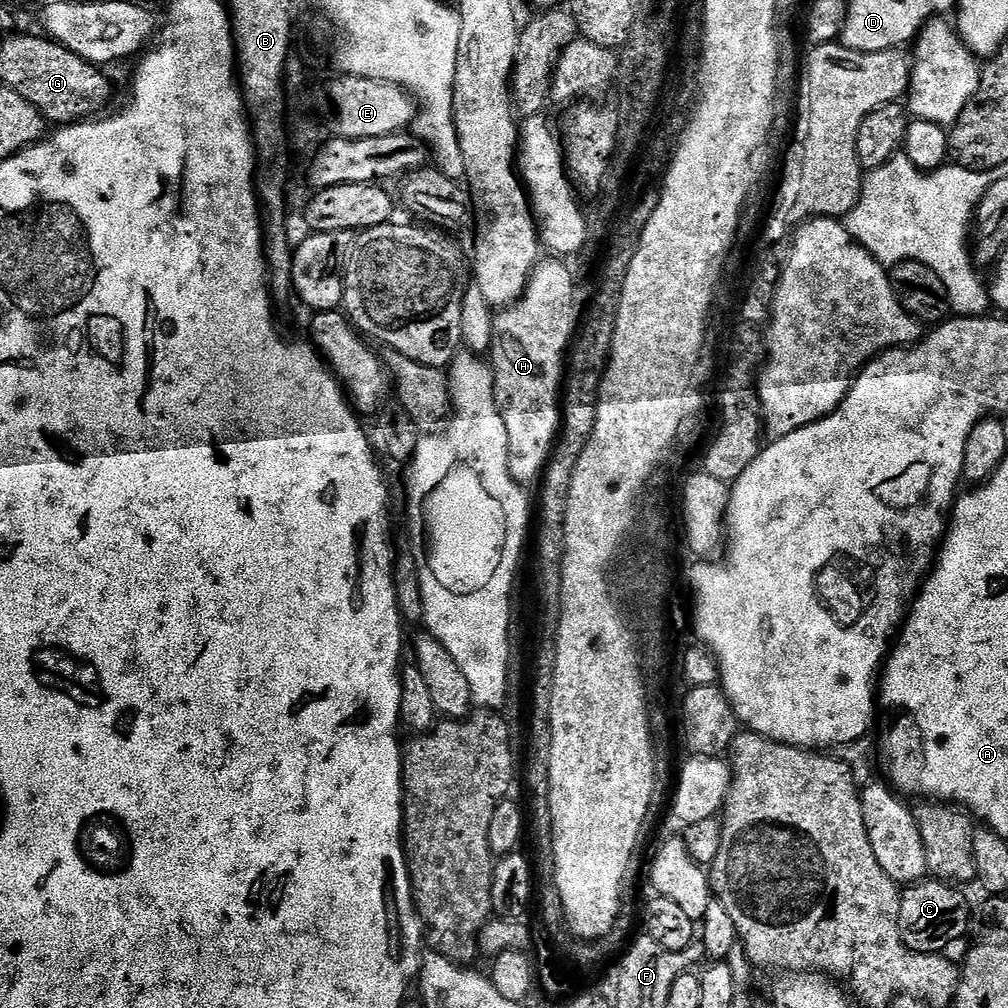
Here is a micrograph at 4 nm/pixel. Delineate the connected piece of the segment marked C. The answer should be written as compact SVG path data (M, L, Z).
M925 878L903 889L900 898L902 942L912 952L940 954L968 932L968 900L951 883Z

